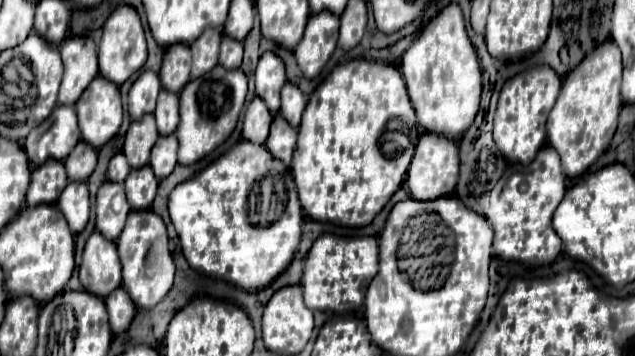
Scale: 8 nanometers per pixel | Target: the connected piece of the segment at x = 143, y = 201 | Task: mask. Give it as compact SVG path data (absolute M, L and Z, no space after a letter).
M143 167L143 171L131 171L125 181L127 201L131 211L145 211L151 209L151 203L155 199L159 181L155 175L151 175L151 167Z

